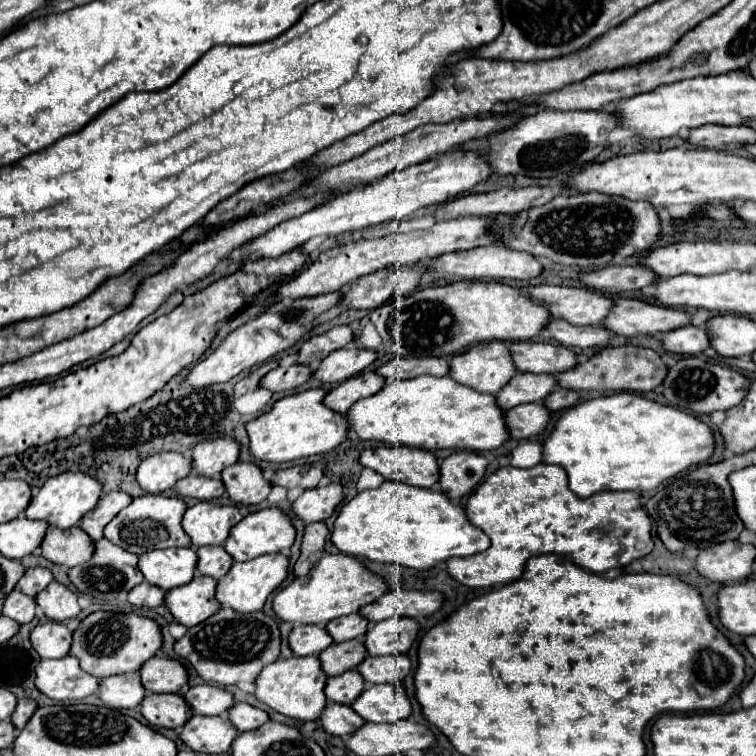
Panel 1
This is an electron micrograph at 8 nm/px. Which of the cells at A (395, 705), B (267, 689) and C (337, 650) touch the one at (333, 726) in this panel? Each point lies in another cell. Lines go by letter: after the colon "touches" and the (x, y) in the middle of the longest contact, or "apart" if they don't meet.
A: touches (358, 713)
B: touches (323, 710)
C: apart

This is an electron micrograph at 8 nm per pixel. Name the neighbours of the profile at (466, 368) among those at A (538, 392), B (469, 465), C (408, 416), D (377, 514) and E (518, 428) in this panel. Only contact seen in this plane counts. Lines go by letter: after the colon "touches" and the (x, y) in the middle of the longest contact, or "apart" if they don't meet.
A: touches (506, 383)
B: apart
C: touches (469, 386)
D: apart
E: apart

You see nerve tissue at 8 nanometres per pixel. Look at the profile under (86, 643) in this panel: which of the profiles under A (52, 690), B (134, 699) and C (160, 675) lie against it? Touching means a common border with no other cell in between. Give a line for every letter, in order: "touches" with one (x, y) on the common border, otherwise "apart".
A: touches (84, 669)
B: touches (119, 673)
C: touches (146, 661)

